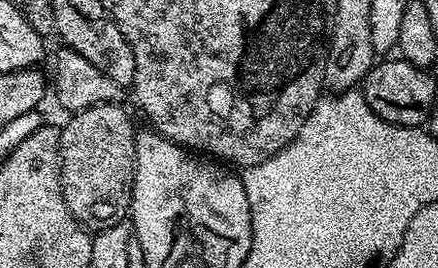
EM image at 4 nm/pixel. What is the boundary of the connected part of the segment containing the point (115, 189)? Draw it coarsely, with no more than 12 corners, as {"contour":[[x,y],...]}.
{"contour":[[121,103],[61,133],[67,209],[98,233],[124,224],[137,168]]}

